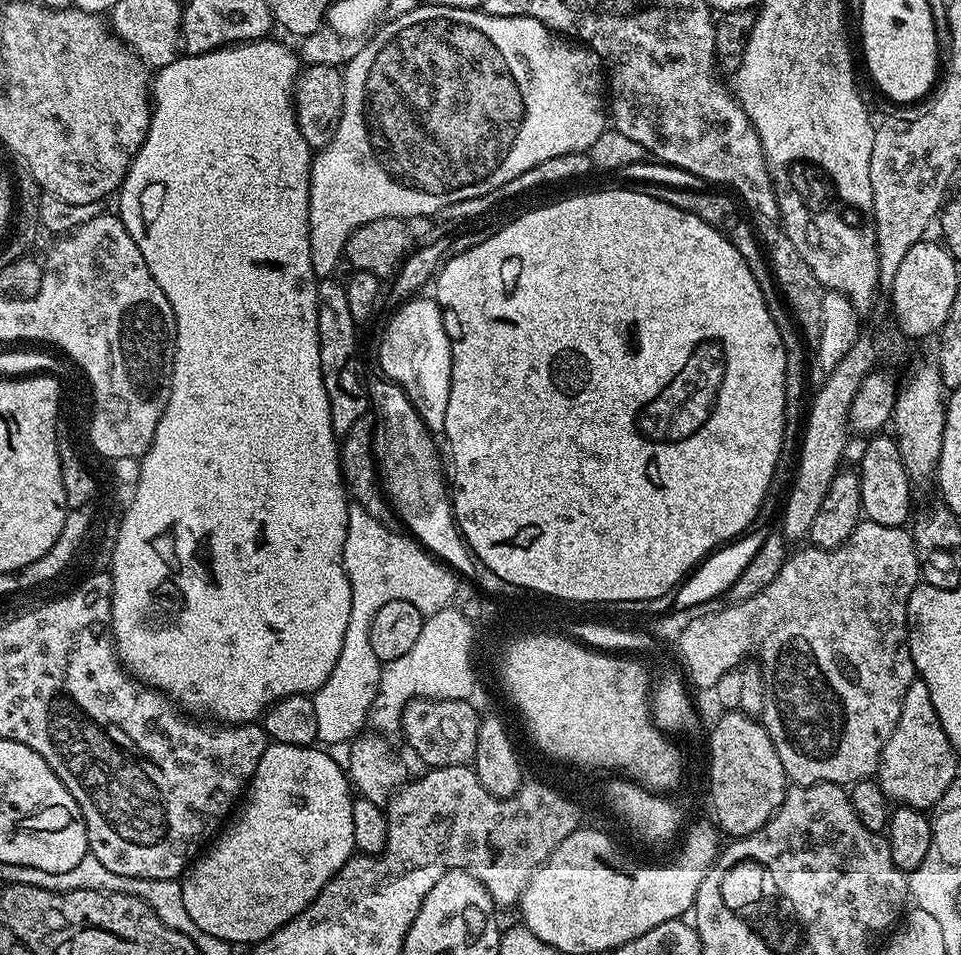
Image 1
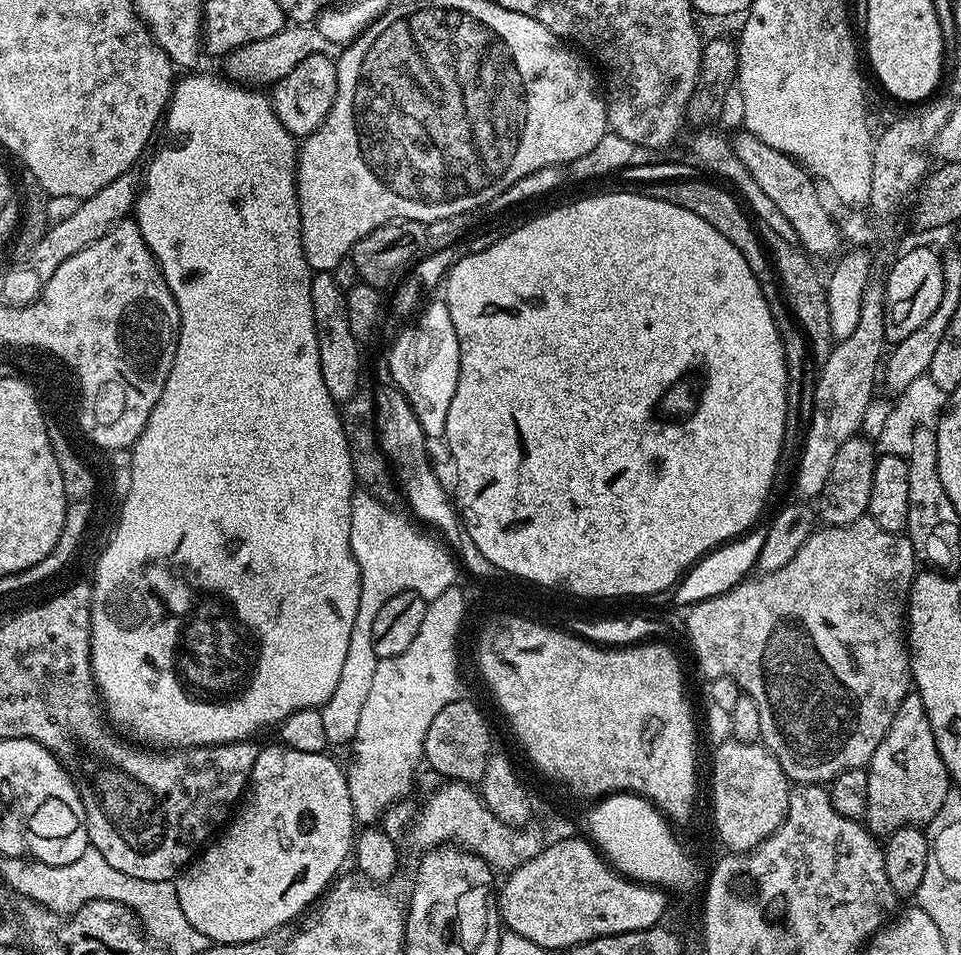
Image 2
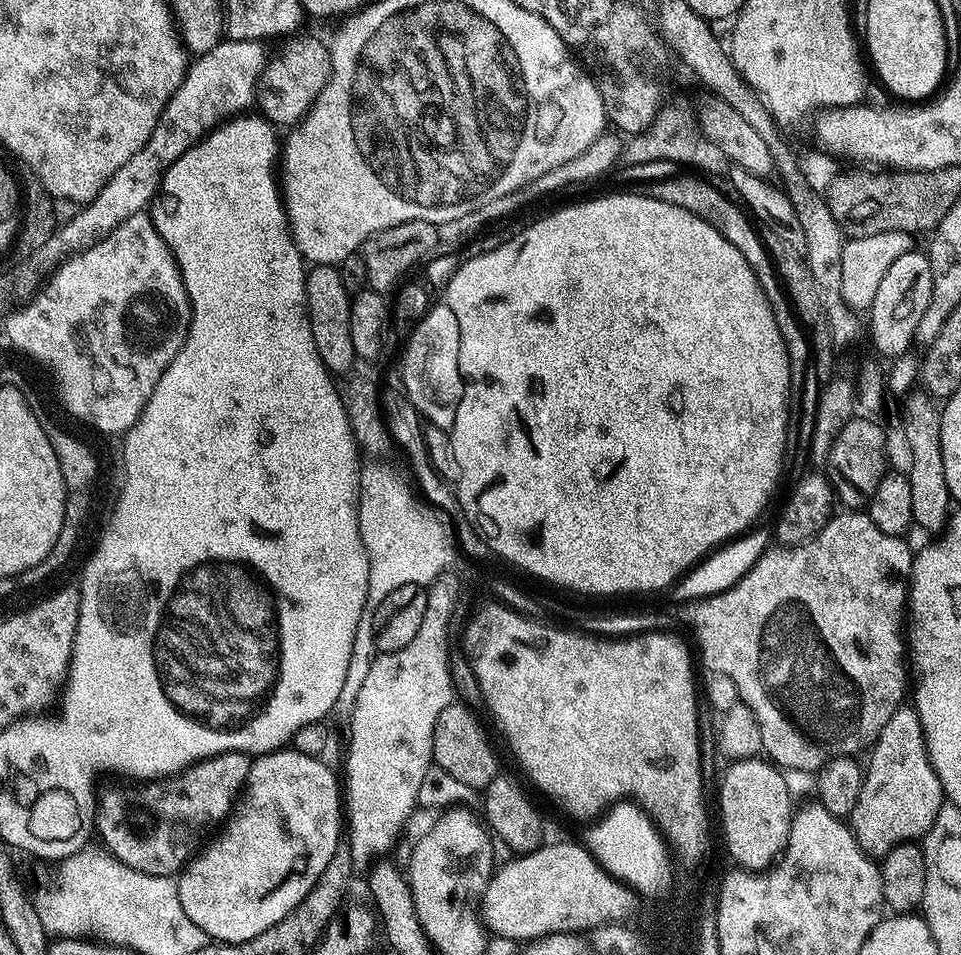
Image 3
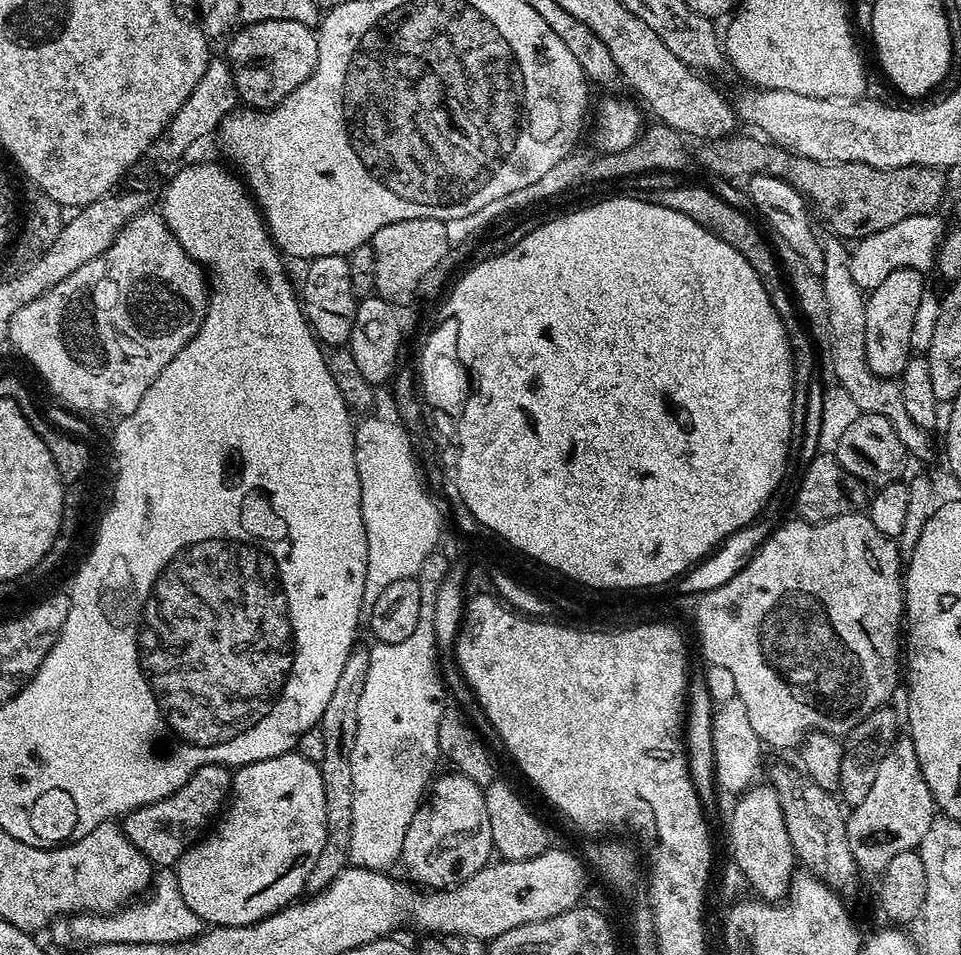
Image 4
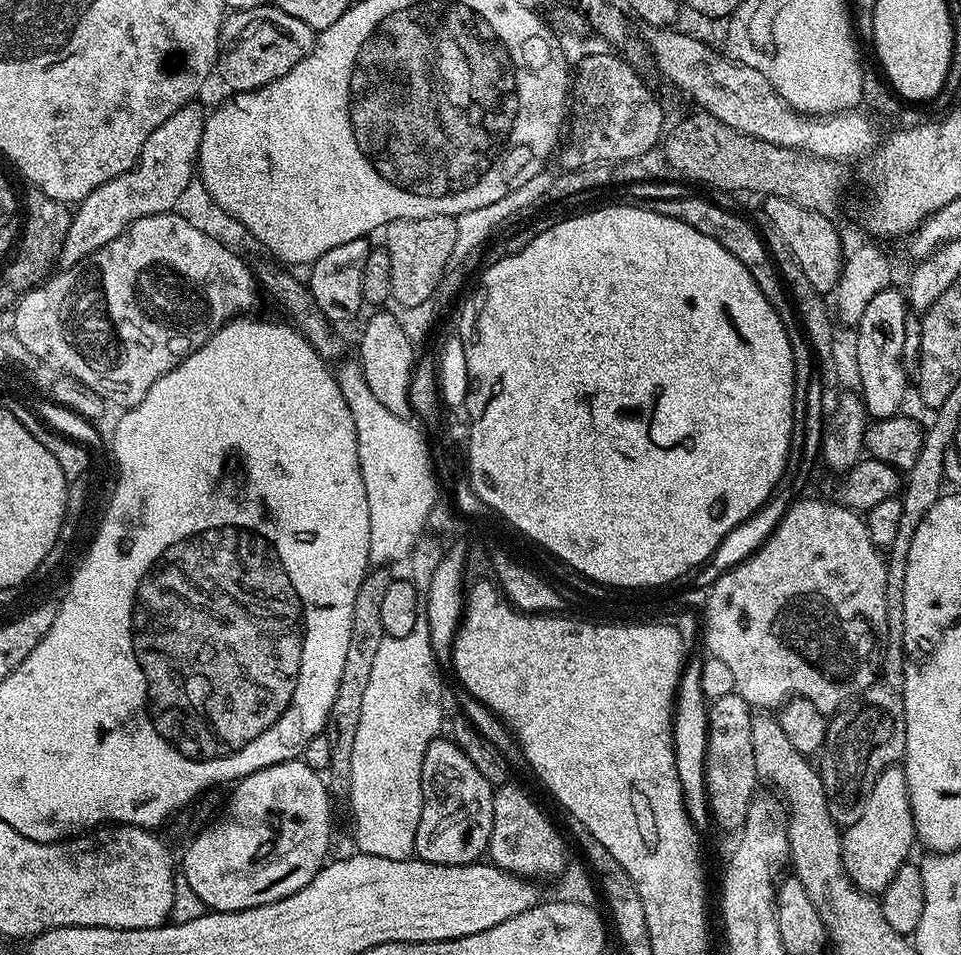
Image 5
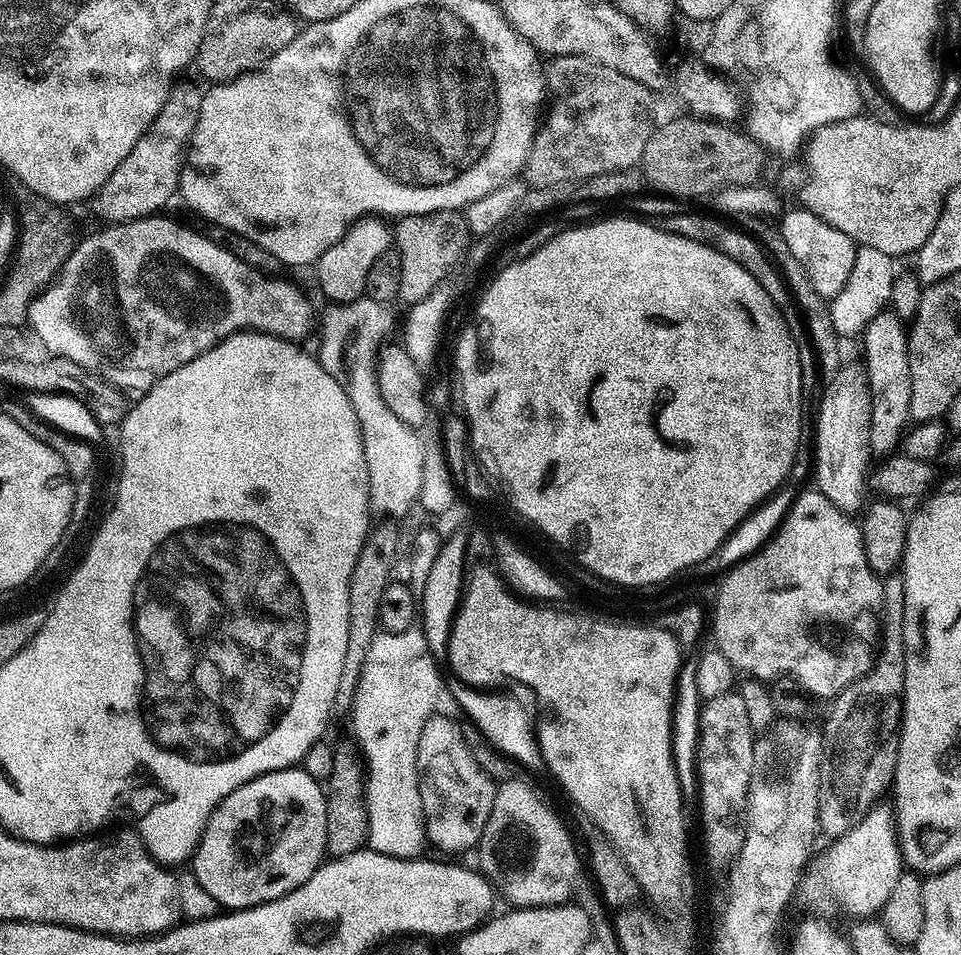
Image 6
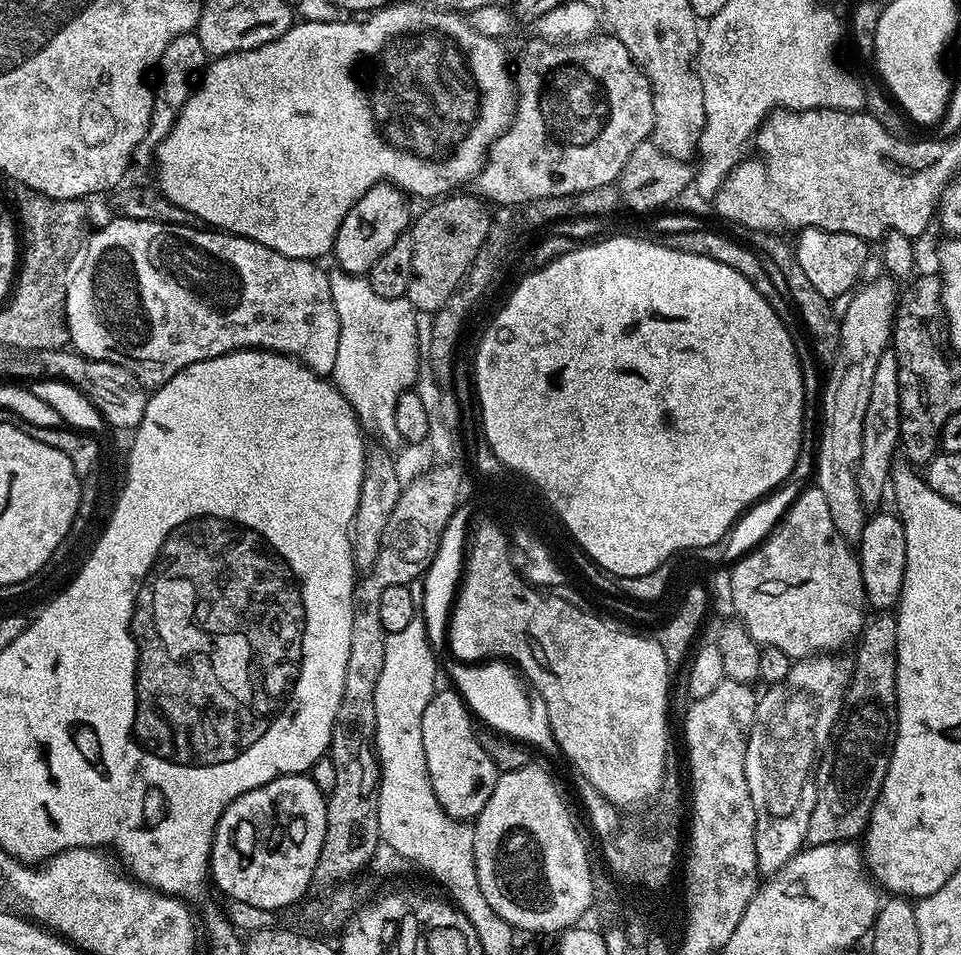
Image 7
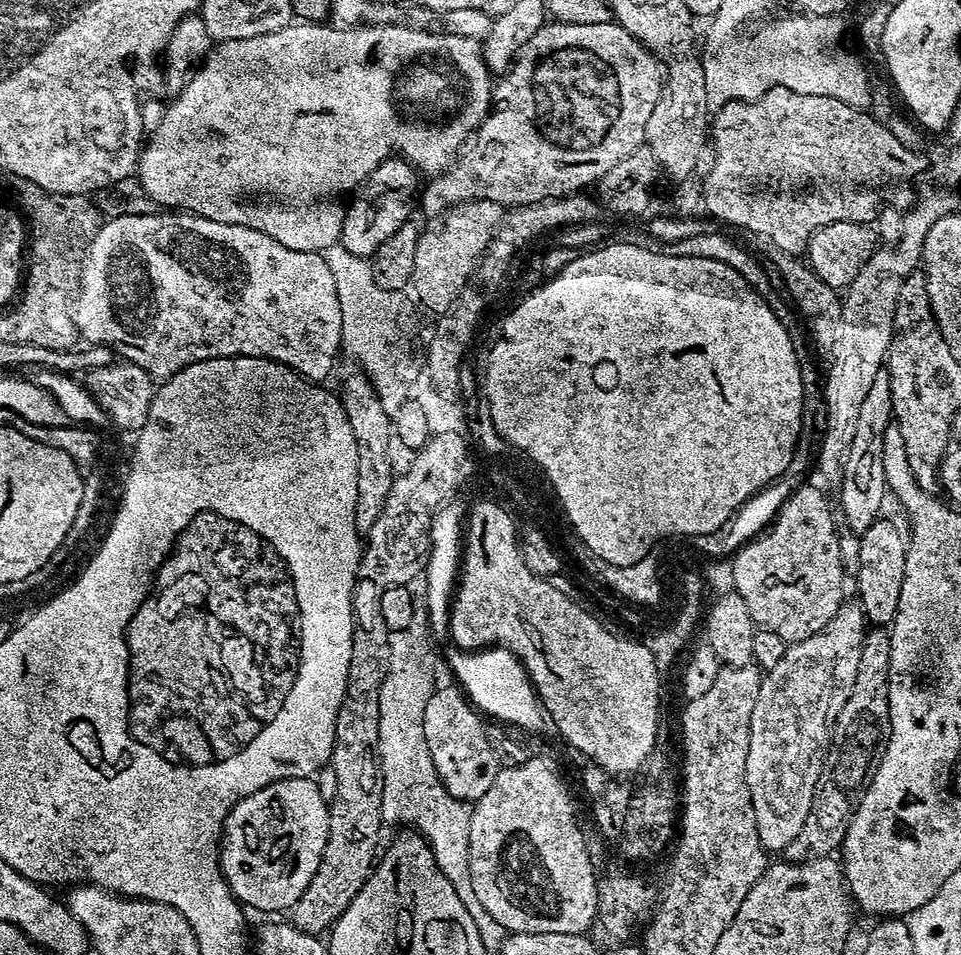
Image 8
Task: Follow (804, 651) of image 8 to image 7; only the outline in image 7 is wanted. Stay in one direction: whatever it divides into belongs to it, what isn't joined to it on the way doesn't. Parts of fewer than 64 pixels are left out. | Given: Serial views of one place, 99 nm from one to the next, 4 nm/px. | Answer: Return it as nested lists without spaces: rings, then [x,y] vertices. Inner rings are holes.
[[[817,654],[814,656],[805,656],[797,659],[791,665],[789,673],[786,678],[782,678],[776,684],[769,684],[764,688],[765,692],[759,693],[756,709],[754,710],[754,722],[752,729],[748,735],[748,745],[746,746],[746,786],[750,790],[750,798],[754,802],[754,814],[756,815],[756,829],[754,830],[754,846],[756,847],[756,866],[761,873],[775,874],[781,868],[786,866],[786,862],[790,862],[796,853],[805,847],[808,839],[808,827],[810,826],[809,811],[806,807],[806,800],[804,804],[804,795],[809,795],[810,781],[814,776],[814,769],[818,764],[818,752],[816,756],[816,732],[820,732],[823,728],[831,729],[835,725],[836,719],[840,716],[840,711],[844,705],[844,695],[848,689],[848,682],[850,679],[850,664],[849,661],[844,661],[840,654]]]

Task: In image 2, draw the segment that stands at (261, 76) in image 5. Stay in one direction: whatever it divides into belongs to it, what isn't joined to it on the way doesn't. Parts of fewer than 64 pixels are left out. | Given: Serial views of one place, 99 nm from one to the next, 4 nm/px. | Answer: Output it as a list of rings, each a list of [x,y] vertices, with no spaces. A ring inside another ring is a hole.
[[[312,53],[298,62],[298,66],[290,70],[290,74],[276,81],[271,89],[270,99],[282,126],[286,126],[292,136],[303,138],[314,134],[322,126],[322,122],[330,114],[330,106],[334,106],[337,90],[336,60],[331,55]]]

